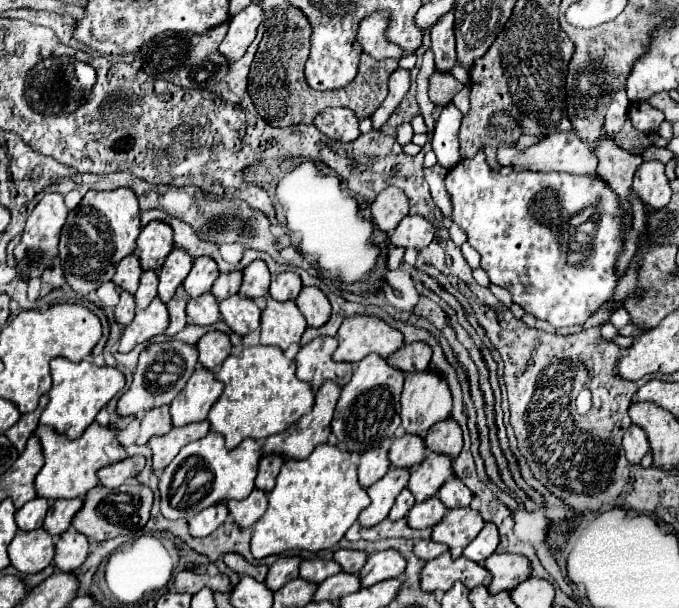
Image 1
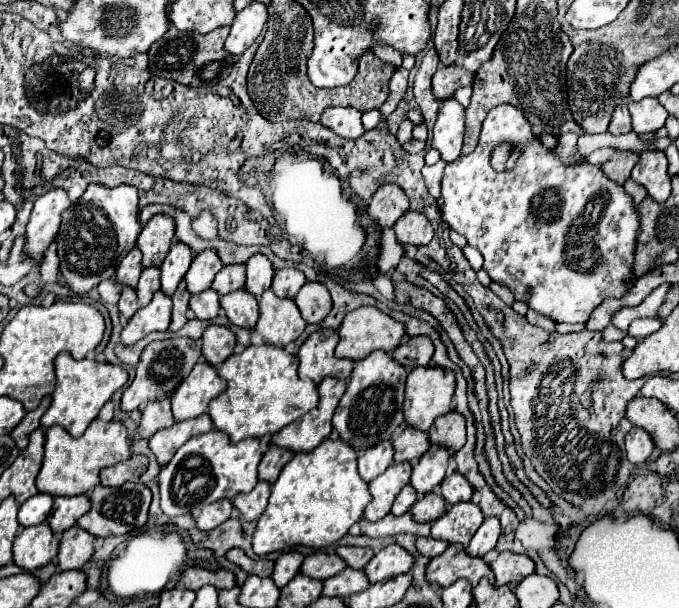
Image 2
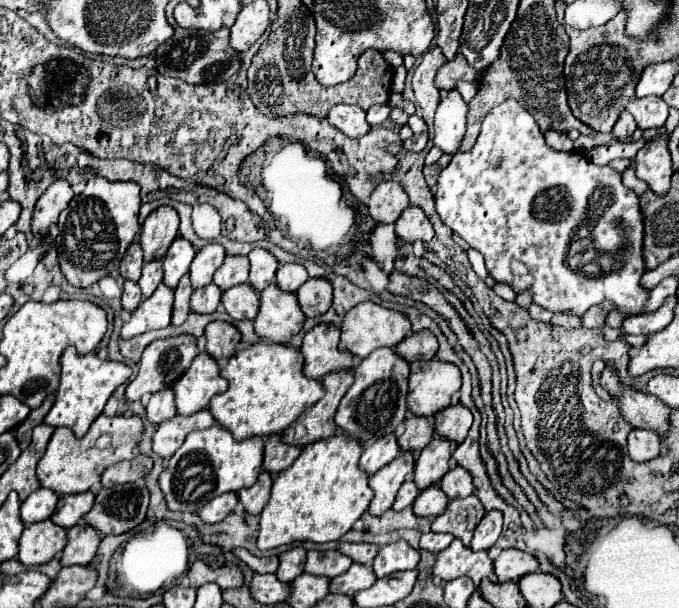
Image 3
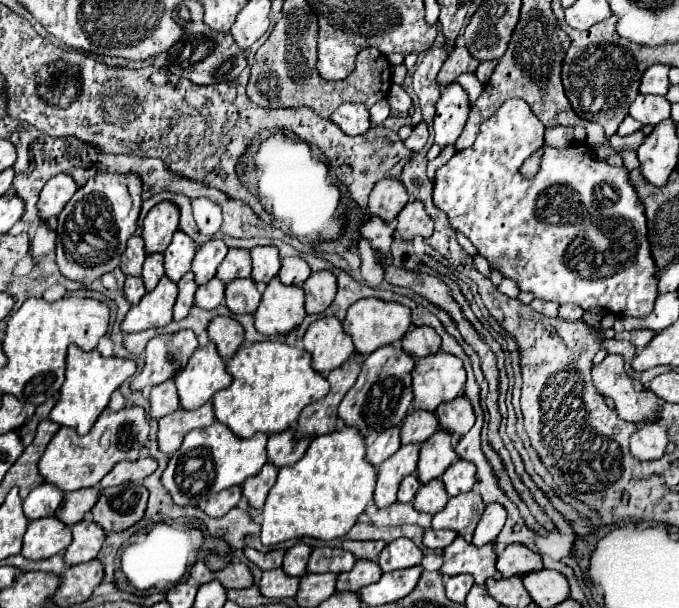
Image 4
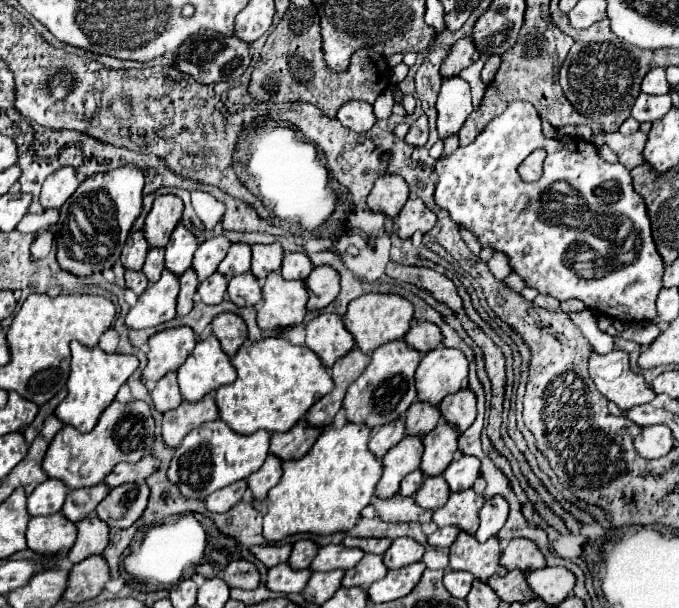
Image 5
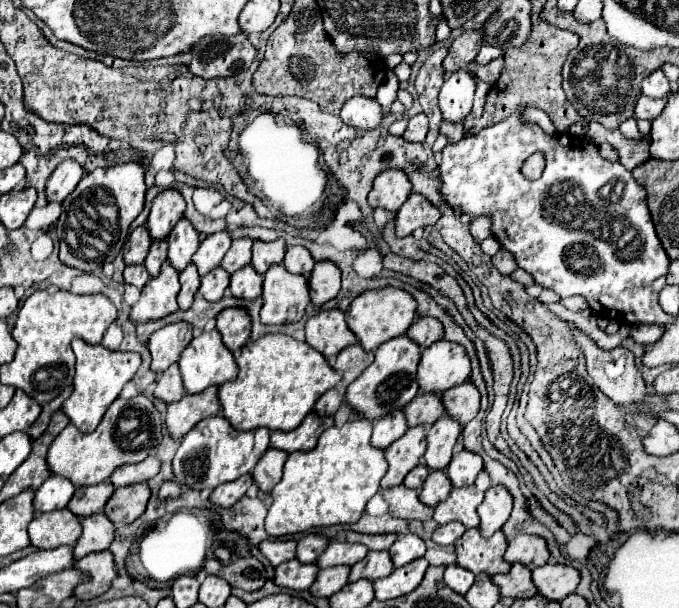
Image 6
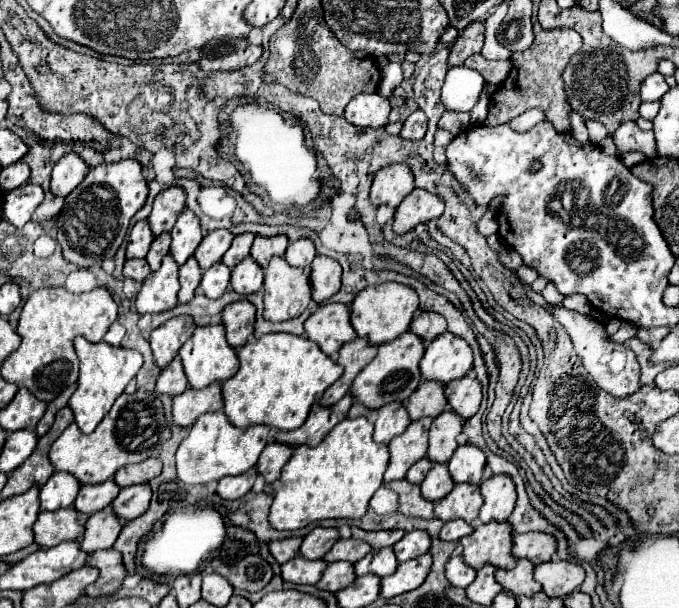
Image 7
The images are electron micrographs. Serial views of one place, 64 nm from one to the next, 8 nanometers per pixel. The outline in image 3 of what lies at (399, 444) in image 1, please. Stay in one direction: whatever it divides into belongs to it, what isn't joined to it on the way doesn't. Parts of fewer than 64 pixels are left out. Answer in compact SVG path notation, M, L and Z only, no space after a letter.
M410 414L404 420L404 432L398 436L398 444L404 450L410 452L420 452L434 436L434 422L432 418L424 418L424 416L414 416Z

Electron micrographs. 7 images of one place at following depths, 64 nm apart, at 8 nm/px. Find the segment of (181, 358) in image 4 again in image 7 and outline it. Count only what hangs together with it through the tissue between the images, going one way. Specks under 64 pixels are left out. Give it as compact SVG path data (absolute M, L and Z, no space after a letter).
M176 316L170 318L166 324L158 326L150 334L150 346L154 352L154 360L160 368L168 366L170 360L178 354L182 344L192 336L196 324L192 316Z

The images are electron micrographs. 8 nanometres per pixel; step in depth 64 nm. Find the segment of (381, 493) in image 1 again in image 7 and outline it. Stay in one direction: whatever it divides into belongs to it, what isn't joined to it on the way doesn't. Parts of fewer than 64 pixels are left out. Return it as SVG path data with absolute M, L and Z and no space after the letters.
M424 416L416 422L412 422L402 434L398 434L394 440L388 442L390 464L386 468L384 482L404 478L408 468L426 456L430 424L432 424L432 418Z

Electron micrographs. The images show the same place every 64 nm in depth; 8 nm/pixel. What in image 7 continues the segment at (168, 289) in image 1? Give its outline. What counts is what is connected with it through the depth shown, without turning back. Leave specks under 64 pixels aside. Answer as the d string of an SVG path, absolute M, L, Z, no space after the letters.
M184 208L184 212L180 214L178 222L172 228L172 246L170 246L170 254L178 264L184 264L194 250L198 248L200 240L202 240L202 228L200 228L200 218Z

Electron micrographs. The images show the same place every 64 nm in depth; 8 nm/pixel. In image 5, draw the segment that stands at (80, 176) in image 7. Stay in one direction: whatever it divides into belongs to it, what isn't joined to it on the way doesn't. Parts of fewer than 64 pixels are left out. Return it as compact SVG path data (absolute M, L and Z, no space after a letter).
M72 166L58 168L52 176L46 178L40 194L40 202L44 208L60 208L76 190L76 170Z

